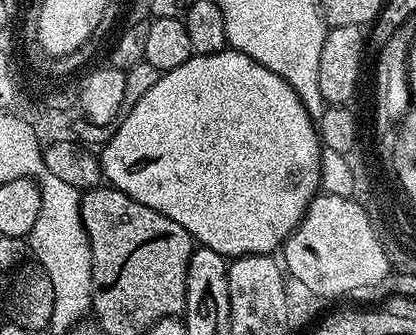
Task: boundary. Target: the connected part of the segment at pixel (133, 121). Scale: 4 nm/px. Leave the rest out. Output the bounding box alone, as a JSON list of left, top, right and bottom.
[100,51,323,259]

